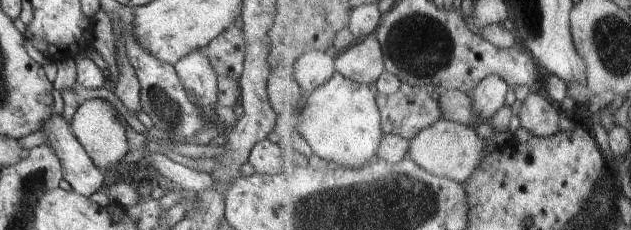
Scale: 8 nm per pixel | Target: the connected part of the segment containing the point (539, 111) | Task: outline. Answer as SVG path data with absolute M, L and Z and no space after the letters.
M533 93L520 110L522 125L534 136L553 137L561 133L561 111L545 93Z

